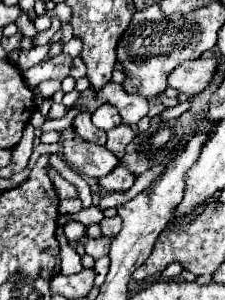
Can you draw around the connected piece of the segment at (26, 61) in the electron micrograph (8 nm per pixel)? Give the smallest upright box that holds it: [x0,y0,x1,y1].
[18,44,48,72]

